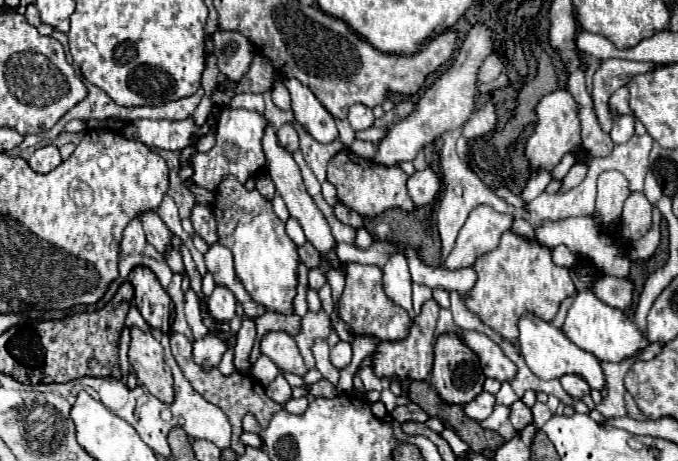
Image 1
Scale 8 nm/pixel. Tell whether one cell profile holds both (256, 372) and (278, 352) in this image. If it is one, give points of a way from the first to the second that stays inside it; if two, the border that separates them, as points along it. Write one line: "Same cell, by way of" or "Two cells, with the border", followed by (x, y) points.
Two cells, with the border (261, 355), (267, 356), (268, 359), (271, 359), (272, 363), (275, 363), (276, 367), (279, 367), (282, 370), (282, 373)

